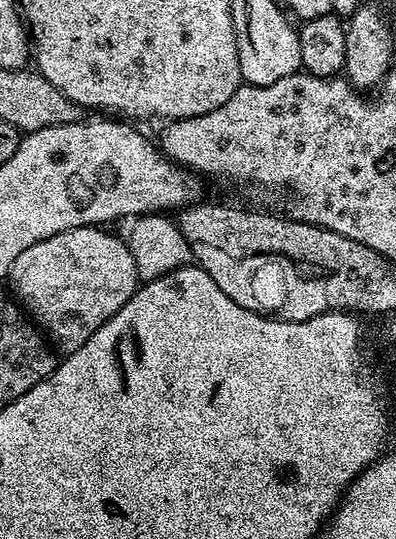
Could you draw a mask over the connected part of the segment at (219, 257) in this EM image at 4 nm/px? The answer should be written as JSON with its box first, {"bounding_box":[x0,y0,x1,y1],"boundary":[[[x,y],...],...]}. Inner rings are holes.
{"bounding_box":[191,242,329,323],"boundary":[[[196,242],[191,244],[192,259],[197,266],[200,266],[204,272],[208,273],[212,281],[217,282],[218,289],[226,293],[235,304],[244,309],[250,309],[251,312],[258,312],[260,315],[284,319],[290,323],[301,323],[309,320],[310,317],[322,315],[329,308],[328,298],[326,297],[326,287],[324,279],[314,276],[312,278],[304,277],[299,271],[299,266],[292,260],[276,254],[256,254],[243,255],[241,258],[232,257],[230,253],[218,250],[214,245]]]}

